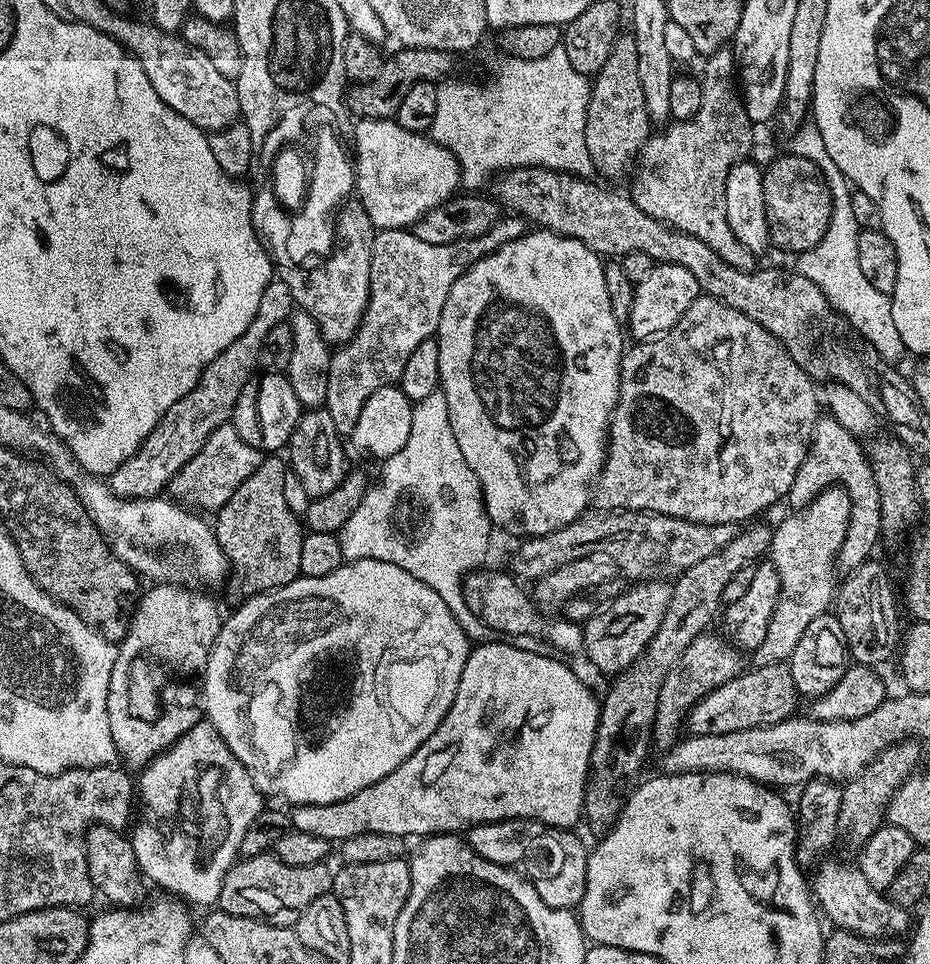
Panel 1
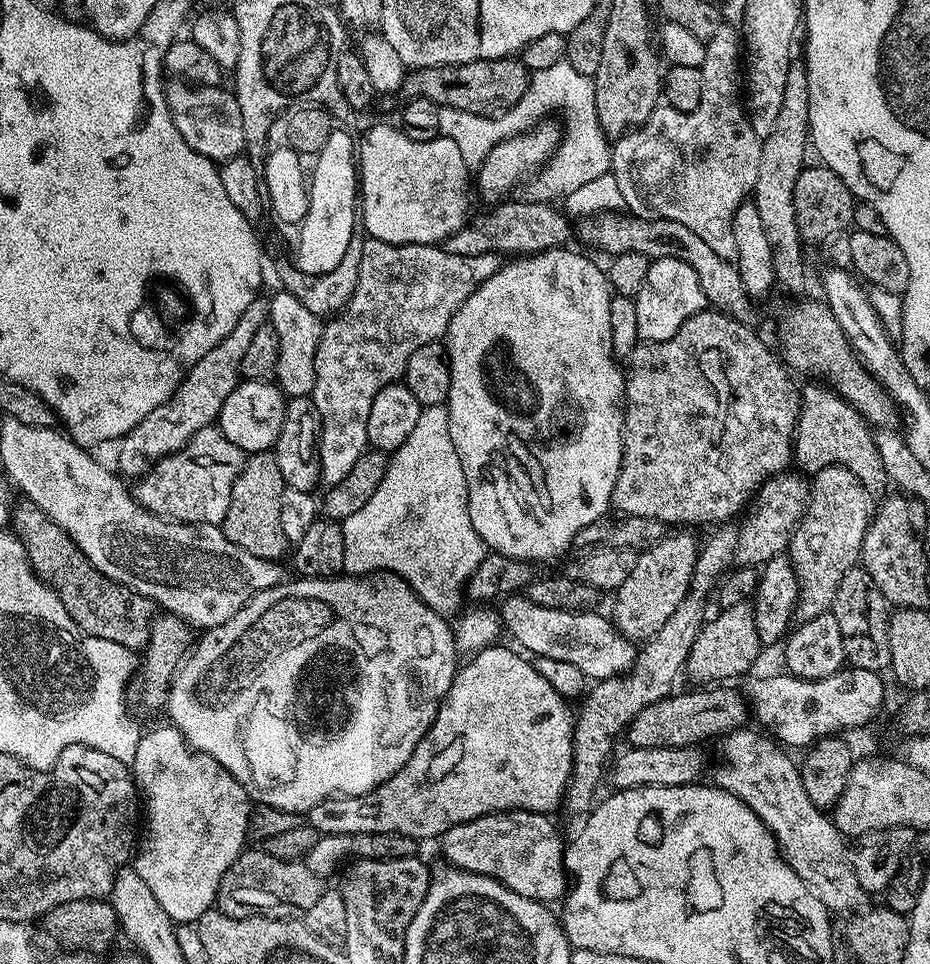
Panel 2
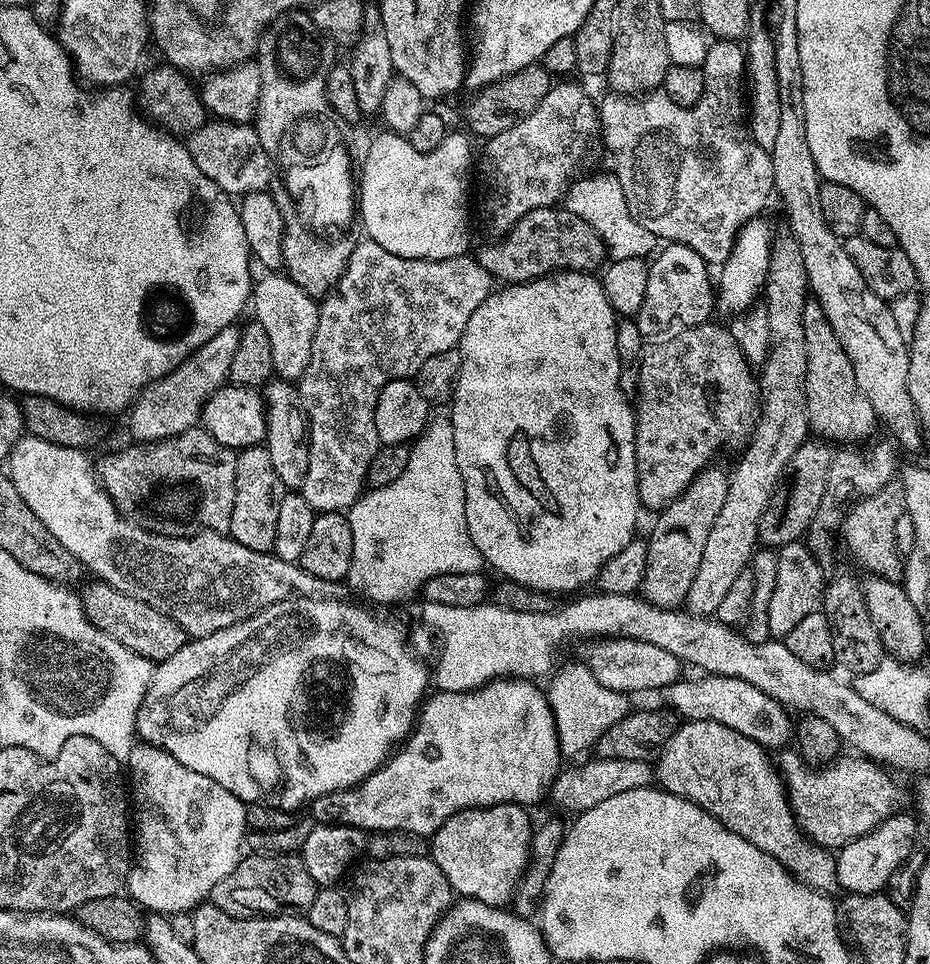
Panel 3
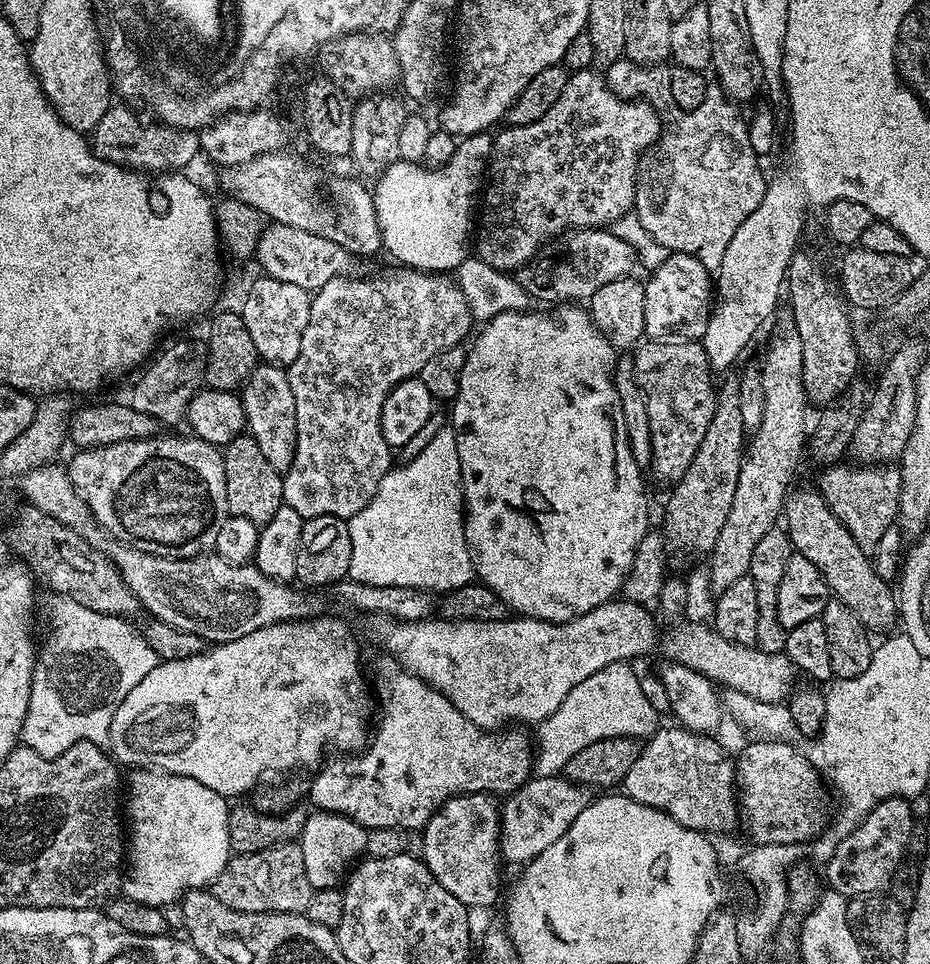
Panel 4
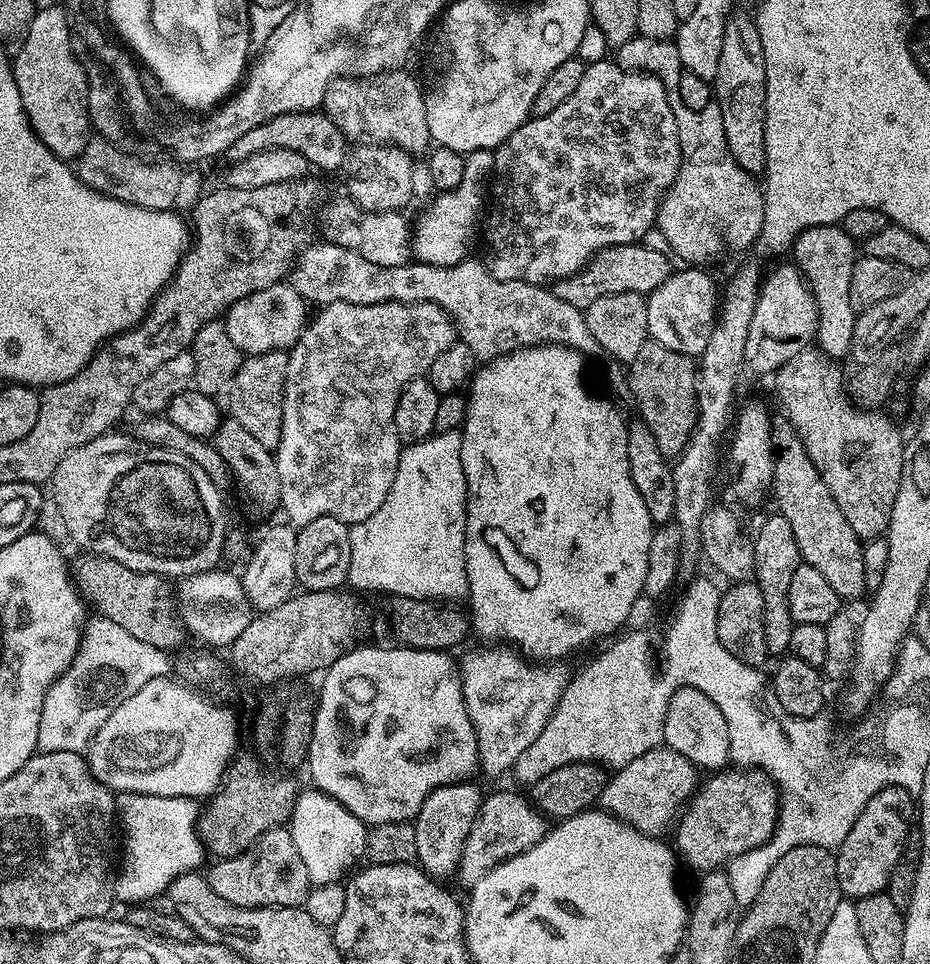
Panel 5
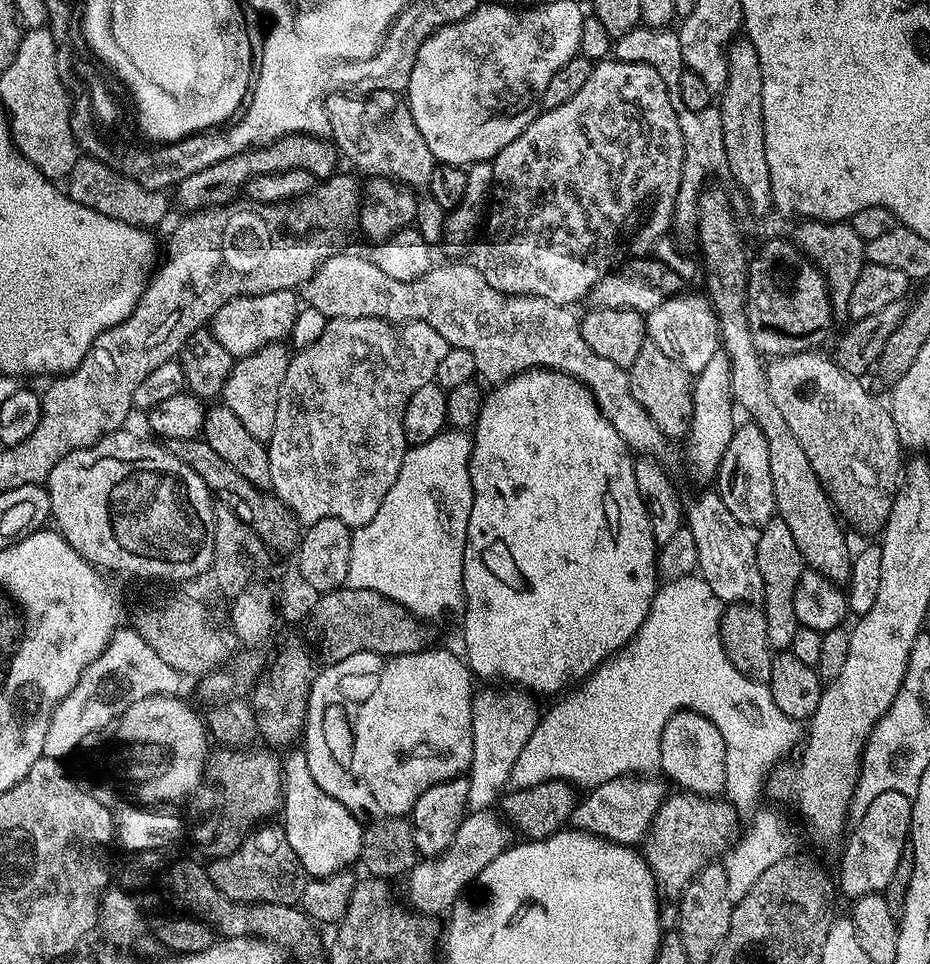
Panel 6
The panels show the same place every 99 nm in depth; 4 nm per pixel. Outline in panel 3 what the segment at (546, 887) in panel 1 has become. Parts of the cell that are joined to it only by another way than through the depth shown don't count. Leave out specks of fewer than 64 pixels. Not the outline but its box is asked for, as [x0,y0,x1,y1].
[430,804,534,908]

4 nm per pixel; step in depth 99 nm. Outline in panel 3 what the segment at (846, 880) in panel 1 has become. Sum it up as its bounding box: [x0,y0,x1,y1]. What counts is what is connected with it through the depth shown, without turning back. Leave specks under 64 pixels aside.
[654,720,837,894]

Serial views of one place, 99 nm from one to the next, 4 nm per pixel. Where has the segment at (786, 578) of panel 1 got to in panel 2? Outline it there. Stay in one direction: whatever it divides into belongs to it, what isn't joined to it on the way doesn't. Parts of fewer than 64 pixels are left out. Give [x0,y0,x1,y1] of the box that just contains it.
[786,466,874,621]

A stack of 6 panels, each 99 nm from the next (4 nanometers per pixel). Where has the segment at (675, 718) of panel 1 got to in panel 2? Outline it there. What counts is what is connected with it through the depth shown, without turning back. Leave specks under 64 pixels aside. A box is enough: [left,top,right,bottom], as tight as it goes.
[686,602,762,686]

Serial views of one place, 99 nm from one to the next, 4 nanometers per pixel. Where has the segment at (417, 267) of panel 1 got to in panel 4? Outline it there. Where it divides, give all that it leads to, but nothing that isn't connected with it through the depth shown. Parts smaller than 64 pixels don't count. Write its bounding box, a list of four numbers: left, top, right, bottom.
[283,266,474,517]

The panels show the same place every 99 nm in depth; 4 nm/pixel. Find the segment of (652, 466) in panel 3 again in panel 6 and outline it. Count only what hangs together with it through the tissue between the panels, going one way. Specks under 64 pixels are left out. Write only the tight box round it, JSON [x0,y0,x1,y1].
[627,342,693,438]

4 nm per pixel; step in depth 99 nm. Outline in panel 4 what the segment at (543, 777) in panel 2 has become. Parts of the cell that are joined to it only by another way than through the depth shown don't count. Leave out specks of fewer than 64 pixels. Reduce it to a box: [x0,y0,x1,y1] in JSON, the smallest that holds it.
[308,658,534,830]

